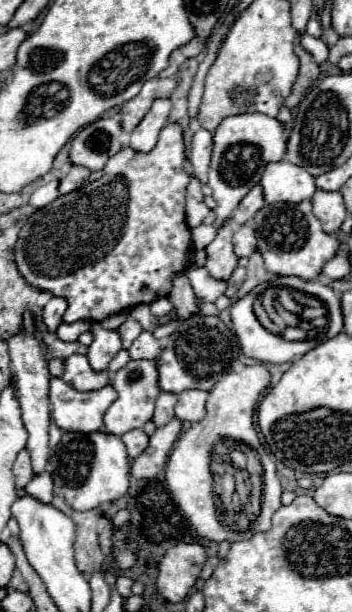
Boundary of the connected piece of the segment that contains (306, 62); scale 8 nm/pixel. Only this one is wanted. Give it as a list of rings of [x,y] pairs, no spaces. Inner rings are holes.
[[[296,43],[294,45],[294,53],[298,55],[298,59],[300,59],[300,75],[298,75],[298,81],[296,81],[296,85],[294,85],[294,89],[292,89],[292,95],[286,99],[286,107],[288,109],[294,109],[300,101],[302,101],[302,97],[304,97],[304,91],[318,79],[318,75],[320,75],[320,69],[318,69],[318,63],[312,59],[312,55],[300,45],[300,43]]]

